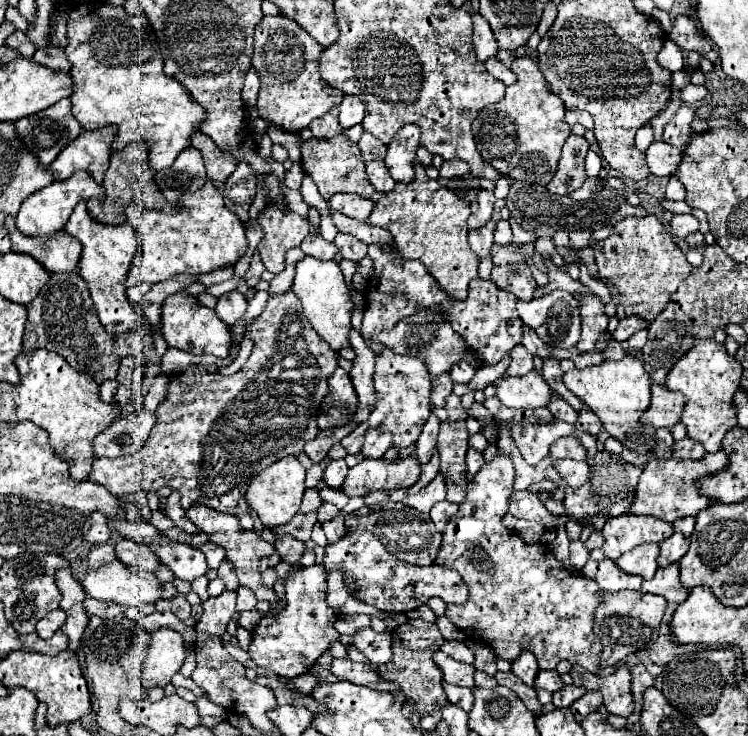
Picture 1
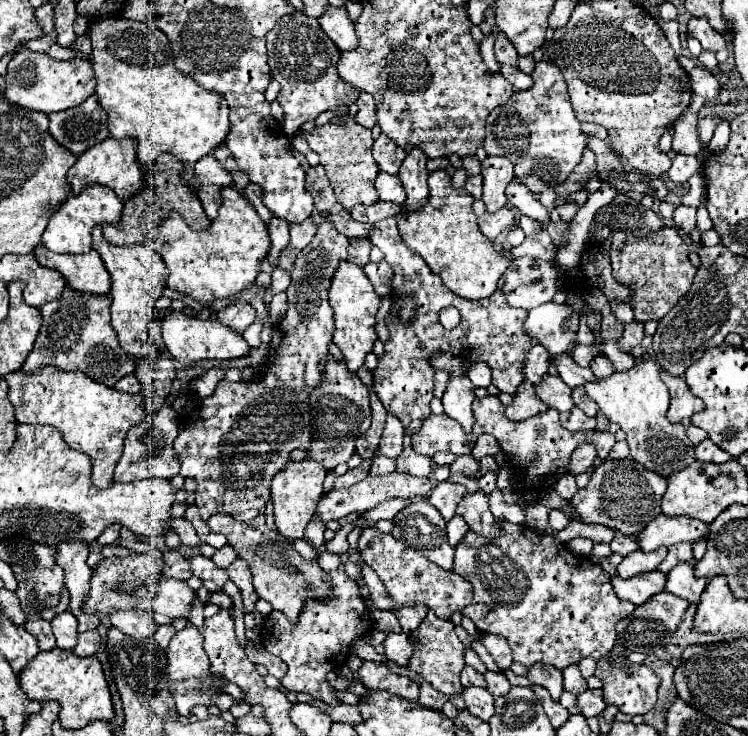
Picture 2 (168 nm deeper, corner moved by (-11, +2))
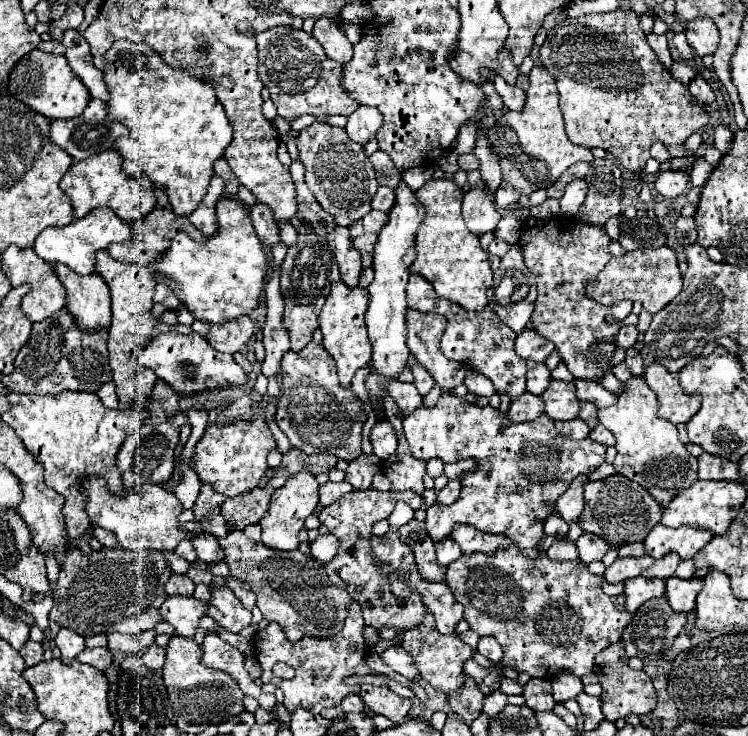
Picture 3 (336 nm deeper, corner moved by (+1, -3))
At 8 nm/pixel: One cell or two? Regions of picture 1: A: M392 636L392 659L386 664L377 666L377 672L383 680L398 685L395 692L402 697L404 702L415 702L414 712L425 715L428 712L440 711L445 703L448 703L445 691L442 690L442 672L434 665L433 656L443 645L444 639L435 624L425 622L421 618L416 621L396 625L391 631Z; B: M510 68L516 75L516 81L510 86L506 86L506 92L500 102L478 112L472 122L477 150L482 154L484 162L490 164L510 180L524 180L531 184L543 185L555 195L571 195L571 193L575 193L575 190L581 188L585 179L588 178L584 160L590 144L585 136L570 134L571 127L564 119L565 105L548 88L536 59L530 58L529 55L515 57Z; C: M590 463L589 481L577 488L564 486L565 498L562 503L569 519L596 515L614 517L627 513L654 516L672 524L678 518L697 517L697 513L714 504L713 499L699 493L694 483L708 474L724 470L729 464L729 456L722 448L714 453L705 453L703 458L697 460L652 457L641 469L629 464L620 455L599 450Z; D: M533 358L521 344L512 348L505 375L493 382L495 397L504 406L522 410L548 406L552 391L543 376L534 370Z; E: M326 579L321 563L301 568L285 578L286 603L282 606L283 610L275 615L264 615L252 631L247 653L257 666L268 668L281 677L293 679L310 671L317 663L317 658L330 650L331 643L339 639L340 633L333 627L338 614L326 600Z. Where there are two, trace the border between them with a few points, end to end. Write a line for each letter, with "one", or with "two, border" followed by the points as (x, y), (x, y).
A: one
B: two, border (570, 134), (563, 142), (556, 169), (546, 185)
C: two, border (642, 469), (638, 475), (633, 499), (625, 510), (626, 512)
D: two, border (533, 368), (530, 372), (522, 375), (505, 375)
E: one

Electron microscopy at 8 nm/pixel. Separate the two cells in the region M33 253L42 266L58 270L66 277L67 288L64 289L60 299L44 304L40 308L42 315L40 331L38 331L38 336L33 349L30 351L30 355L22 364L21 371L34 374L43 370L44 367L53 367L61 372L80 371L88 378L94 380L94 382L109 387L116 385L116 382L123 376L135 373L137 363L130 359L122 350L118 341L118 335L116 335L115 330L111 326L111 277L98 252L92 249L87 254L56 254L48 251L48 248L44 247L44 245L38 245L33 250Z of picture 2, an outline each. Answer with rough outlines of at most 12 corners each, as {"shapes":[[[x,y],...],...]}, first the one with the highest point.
{"shapes":[[[38,245],[42,266],[58,270],[67,287],[111,297],[110,274],[94,249],[56,254]],[[64,289],[21,371],[80,371],[113,387],[137,363],[111,299]]]}

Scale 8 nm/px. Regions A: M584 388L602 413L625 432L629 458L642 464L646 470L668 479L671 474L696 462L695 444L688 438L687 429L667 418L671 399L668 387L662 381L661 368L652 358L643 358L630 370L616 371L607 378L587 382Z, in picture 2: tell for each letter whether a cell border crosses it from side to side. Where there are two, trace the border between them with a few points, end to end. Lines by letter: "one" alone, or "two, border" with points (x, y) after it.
A: one

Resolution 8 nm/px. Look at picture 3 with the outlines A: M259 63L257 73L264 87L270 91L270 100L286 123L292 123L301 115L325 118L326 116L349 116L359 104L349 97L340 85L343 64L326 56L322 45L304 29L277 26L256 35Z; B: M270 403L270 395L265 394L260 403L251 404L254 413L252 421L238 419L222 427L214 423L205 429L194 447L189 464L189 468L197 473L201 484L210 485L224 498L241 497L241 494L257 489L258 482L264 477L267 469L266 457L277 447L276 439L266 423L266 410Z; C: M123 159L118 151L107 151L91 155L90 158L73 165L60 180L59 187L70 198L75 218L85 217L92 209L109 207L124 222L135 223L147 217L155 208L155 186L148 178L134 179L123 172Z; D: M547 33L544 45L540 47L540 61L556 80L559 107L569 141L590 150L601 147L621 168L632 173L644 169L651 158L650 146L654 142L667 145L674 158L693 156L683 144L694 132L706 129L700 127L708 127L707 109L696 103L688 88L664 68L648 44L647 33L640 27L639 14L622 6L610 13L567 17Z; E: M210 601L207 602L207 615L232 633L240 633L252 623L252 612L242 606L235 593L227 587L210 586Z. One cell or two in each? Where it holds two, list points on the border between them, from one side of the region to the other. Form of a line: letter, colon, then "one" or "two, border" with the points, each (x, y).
A: one
B: one
C: one
D: one
E: one

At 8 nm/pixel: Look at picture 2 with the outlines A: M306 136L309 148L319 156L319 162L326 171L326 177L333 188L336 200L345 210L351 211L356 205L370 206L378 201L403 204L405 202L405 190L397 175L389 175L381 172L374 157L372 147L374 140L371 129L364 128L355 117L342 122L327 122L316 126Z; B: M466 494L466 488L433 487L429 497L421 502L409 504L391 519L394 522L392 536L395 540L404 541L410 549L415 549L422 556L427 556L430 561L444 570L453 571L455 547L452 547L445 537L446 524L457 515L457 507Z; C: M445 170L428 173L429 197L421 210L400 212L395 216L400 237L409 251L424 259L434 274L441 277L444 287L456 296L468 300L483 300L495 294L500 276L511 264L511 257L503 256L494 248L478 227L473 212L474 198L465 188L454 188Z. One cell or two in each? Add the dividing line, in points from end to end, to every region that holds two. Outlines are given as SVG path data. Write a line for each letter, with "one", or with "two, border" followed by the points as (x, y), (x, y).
A: two, border (380, 171), (374, 181), (374, 187), (379, 200)
B: two, border (427, 498), (427, 501), (446, 522)
C: one

